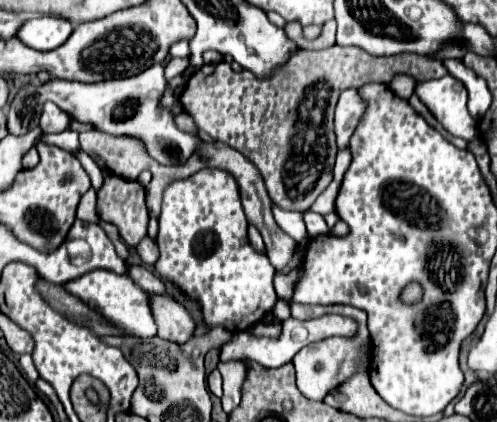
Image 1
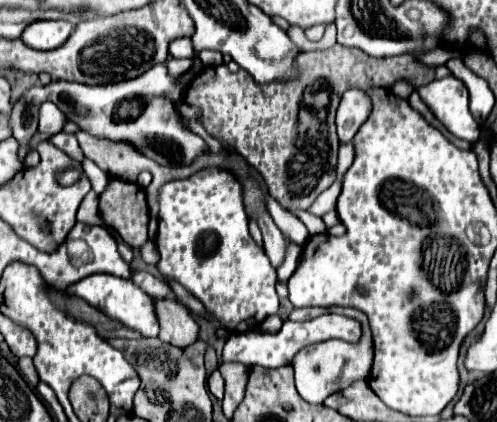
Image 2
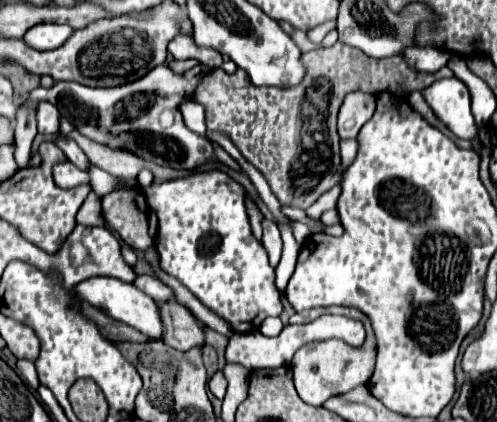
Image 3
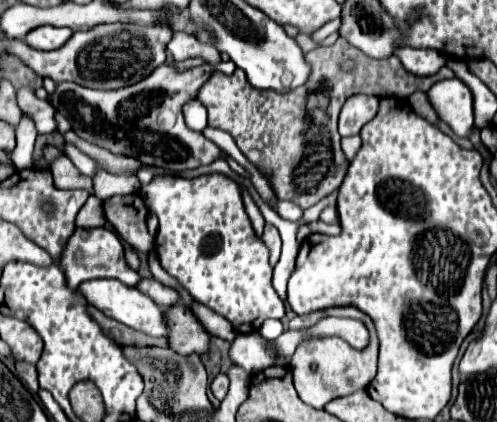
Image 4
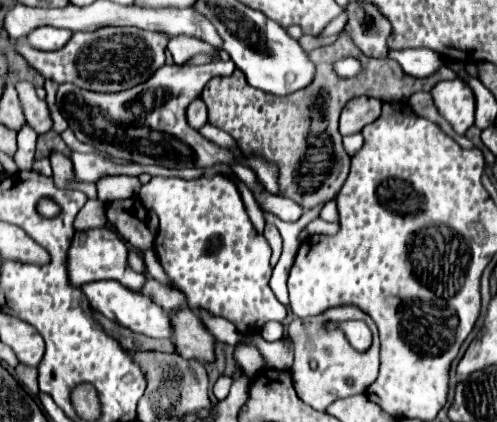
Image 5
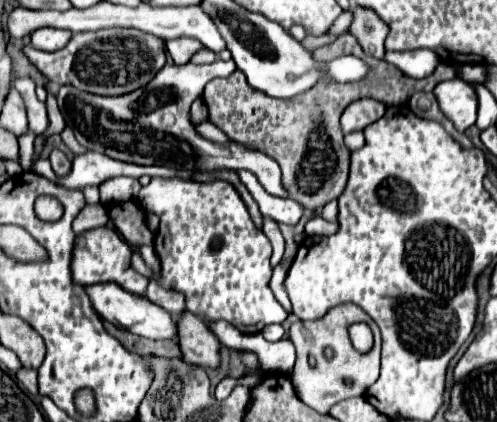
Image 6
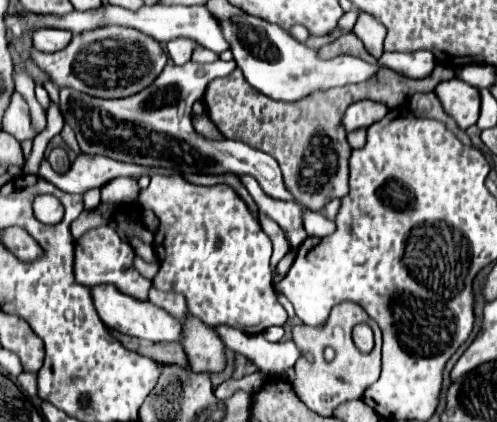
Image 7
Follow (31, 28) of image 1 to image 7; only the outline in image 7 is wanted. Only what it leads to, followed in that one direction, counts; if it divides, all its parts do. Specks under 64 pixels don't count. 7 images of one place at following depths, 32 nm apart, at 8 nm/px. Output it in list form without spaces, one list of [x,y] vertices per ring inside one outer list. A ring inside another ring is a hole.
[[[40,28],[34,32],[34,48],[42,52],[58,52],[68,46],[72,34],[68,30],[58,30],[58,28]]]

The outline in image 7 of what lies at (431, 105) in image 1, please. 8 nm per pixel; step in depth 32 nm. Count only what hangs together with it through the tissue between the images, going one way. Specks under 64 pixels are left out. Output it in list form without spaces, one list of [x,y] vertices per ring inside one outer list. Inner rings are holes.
[[[452,78],[448,82],[440,82],[434,92],[442,102],[444,112],[456,120],[460,130],[476,124],[480,114],[480,94],[476,88],[464,84],[460,78]]]

